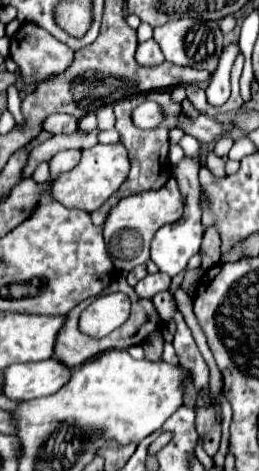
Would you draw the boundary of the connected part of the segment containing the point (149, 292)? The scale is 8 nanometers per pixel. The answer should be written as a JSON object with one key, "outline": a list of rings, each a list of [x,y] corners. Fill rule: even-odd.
{"outline":[[[157,272],[157,274],[147,274],[137,286],[135,286],[135,294],[139,298],[153,298],[157,292],[167,290],[171,284],[171,276]]]}

